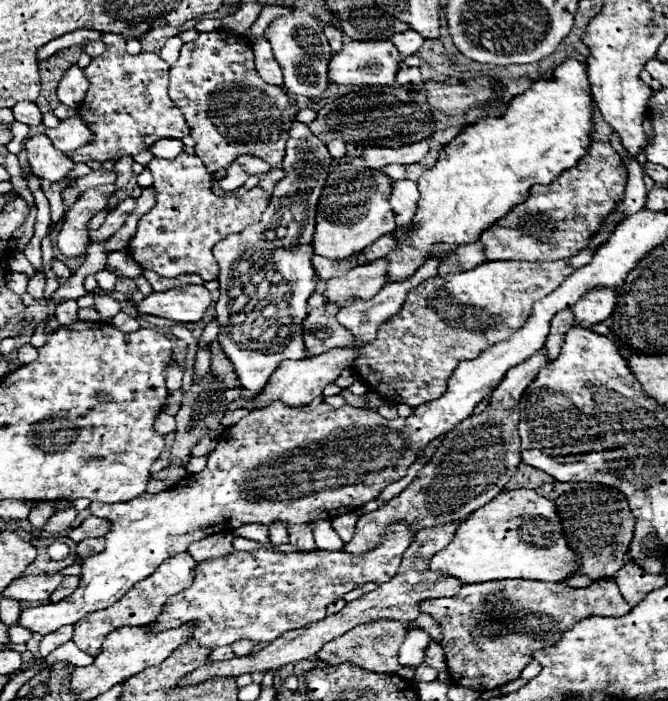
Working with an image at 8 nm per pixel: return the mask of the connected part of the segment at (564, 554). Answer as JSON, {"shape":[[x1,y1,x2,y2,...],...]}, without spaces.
{"shape":[[515,489,501,491,493,499,493,503,487,503,485,507,477,509,467,521,463,521,455,539,431,559,431,569,445,571,461,583,481,583,493,579,535,579,561,583,579,573,579,559,577,555,573,555,573,549,569,547,565,533,561,531,561,519,557,515,555,503,545,499,537,491]]}

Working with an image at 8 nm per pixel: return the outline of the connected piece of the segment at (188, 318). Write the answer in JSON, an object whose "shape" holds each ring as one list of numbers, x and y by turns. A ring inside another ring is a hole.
{"shape":[[179,285,163,293,151,293,137,311,141,315,157,315,177,323,197,323,211,305,211,293,203,285]]}

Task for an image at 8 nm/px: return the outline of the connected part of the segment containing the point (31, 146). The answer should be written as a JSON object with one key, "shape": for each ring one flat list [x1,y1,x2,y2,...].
{"shape":[[35,135,27,139,25,151,27,151,31,173,37,175,39,179,61,181,73,169,73,161,61,151,57,151,47,135]]}

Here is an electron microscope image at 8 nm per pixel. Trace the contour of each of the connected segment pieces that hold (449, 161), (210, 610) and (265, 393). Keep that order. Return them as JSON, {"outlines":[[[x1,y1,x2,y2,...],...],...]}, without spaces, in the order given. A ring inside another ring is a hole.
{"outlines":[[[573,59,563,61,553,79,539,79,523,95,517,95,501,119,481,119,465,127,443,147,439,161,419,177,421,197,413,223,405,231,399,227,393,231,395,247,387,255,387,279,391,283,385,283,369,301,353,301,343,307,337,321,357,337,359,347,373,341,379,325,401,309,407,291,437,275,437,267,443,263,437,257,447,257,457,247,479,241,481,231,487,231,517,203,523,203,535,183,549,185,561,171,575,167,589,149,591,133,593,105,587,71,583,63]],[[393,523,389,525,383,543,363,555,349,555,347,551,311,551,311,553,283,553,283,551,275,551,271,541,269,541,269,533,265,525,245,525,235,529,237,535,255,539,257,543,261,543,261,549,255,551,233,551,227,557,221,559,207,559,197,563,195,567,195,581,189,589,173,595,173,599,169,599,169,603,165,603,161,615,147,625,147,629,151,633,161,633,173,627,181,627,183,623,191,623,193,625,193,637,209,649,221,647,221,645,231,645,239,639,253,639,259,643,271,643,273,639,277,639,279,635,283,635,285,631,291,629,299,629,305,627,309,623,321,621,327,611,325,607,337,599,343,597,347,591,361,587,365,583,387,583,399,569,401,557,405,553,405,549,413,543,415,535,409,531,407,523]],[[347,347,347,349,333,349,333,351,327,351,323,355,313,355,309,359,303,359,303,361,285,361,281,363,281,367,273,373,271,381,265,385,265,389,261,393,257,393,253,399,245,401,243,409,261,409,261,407,267,407,269,403,273,401,281,401,281,403,287,403,287,407,291,409,301,409,305,405,309,405,315,397,319,397,323,393,323,389,329,385,329,383,335,383,335,379,341,375,343,369,351,367,353,359,355,359,355,353,357,353,359,347]]]}

